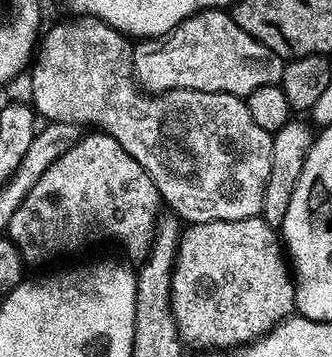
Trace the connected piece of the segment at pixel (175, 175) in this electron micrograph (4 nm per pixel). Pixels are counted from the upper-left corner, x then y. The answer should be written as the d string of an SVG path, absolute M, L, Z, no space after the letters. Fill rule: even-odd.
M86 16L71 21L75 22L57 23L38 43L29 70L30 101L36 115L47 122L71 122L80 128L98 128L113 137L141 168L145 168L160 199L166 205L168 202L170 213L184 223L245 220L262 215L265 184L269 184L269 168L273 164L273 140L272 134L249 116L246 101L237 94L196 90L148 94L135 81L133 46L128 35Z

